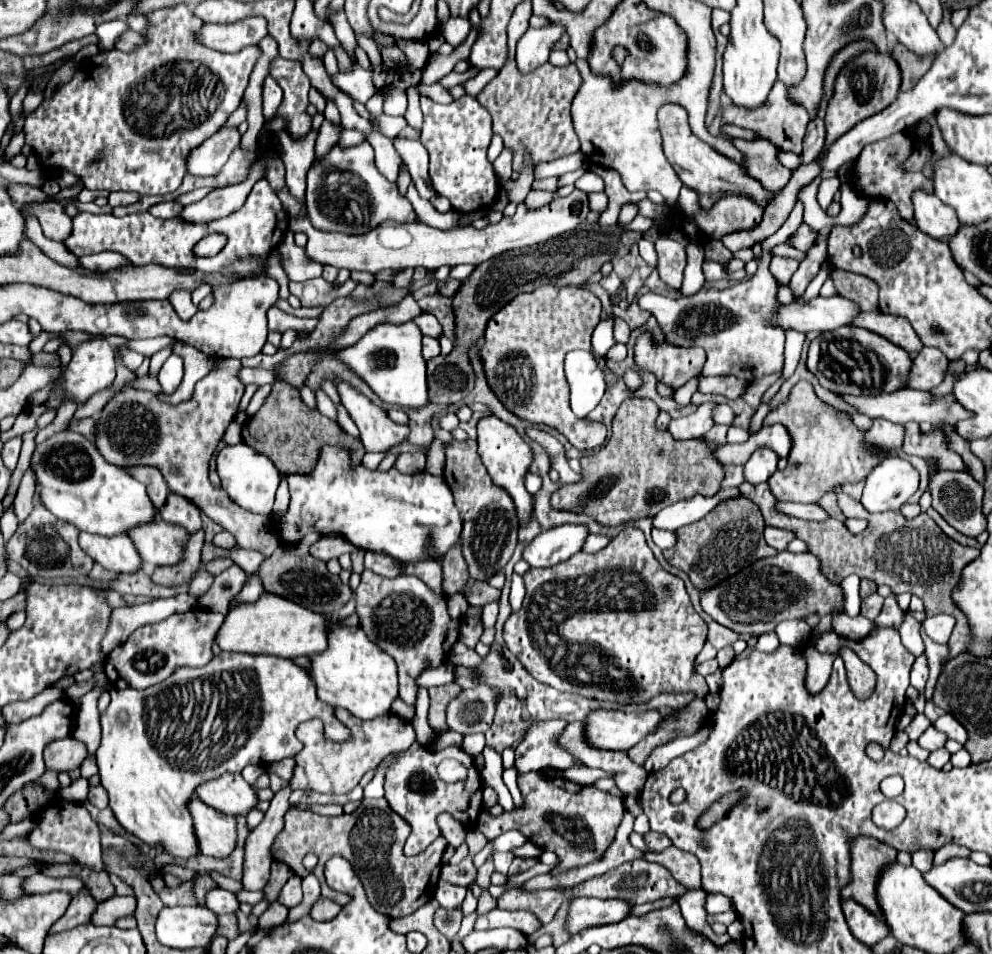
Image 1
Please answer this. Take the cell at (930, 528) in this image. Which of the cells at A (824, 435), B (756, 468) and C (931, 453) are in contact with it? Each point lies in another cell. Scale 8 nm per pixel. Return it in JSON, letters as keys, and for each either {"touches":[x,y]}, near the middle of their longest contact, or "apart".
{"A":{"touches":[771,491]},"B":{"touches":[756,483]},"C":"apart"}

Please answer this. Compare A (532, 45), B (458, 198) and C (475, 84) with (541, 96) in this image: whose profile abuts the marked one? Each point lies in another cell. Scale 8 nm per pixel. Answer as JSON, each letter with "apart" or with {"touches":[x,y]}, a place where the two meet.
{"A":{"touches":[531,70]},"B":{"touches":[487,111]},"C":{"touches":[487,84]}}

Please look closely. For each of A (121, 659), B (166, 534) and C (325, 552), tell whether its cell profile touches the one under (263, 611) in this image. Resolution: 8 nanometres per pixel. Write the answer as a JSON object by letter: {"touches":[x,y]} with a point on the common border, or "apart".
{"A":{"touches":[218,627]},"B":"apart","C":"apart"}

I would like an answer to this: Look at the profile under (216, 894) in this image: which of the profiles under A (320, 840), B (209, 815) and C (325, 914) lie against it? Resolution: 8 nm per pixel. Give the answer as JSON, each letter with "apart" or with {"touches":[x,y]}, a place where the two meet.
{"A":"apart","B":"apart","C":"apart"}

